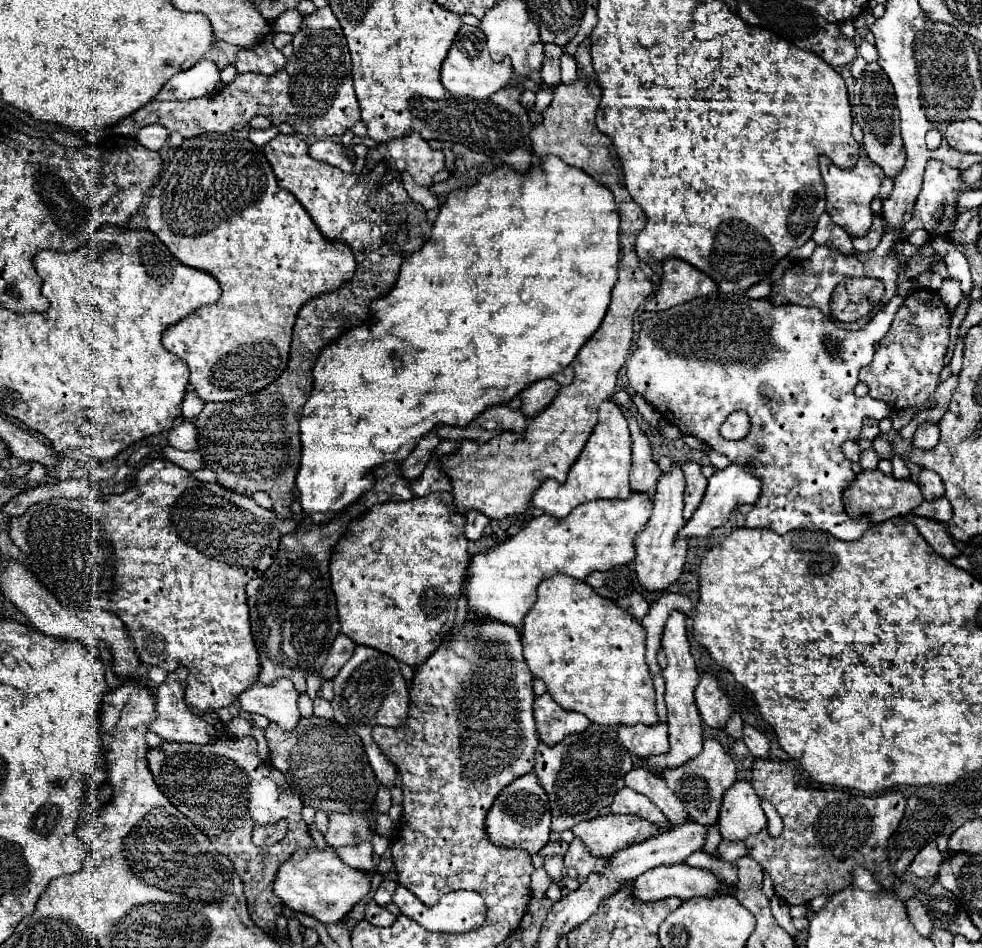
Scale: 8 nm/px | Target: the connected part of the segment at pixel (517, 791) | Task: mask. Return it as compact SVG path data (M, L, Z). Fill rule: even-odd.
M528 773L496 799L496 805L492 805L492 811L488 811L488 839L500 847L522 847L528 849L530 853L540 851L550 837L550 823L552 823L552 813L550 813L550 803L544 787L540 785L538 777L534 773Z

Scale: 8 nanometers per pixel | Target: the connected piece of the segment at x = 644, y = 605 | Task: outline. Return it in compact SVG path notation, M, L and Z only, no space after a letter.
M634 591L634 593L630 593L628 597L620 597L618 603L620 603L628 613L632 613L632 615L638 617L638 619L644 619L646 613L648 613L648 601L642 597L640 591Z

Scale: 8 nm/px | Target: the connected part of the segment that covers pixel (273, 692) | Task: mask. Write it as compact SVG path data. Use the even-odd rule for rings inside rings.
M280 679L272 685L256 683L238 697L238 703L246 713L264 715L284 731L292 731L300 721L298 697L300 693L292 681Z

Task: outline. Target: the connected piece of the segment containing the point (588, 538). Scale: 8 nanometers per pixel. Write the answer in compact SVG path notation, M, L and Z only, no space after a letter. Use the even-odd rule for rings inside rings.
M632 493L628 501L596 499L582 503L564 519L534 517L516 535L472 555L464 581L468 613L478 621L498 621L522 631L522 617L534 605L540 581L556 573L584 581L594 571L630 563L636 555L636 535L644 529L650 513L652 501Z

